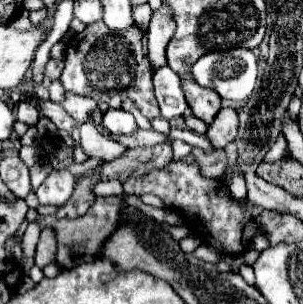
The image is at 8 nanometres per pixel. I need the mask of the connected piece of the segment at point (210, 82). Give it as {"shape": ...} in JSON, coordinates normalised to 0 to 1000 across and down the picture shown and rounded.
{"shape":[[[762,161],[749,174],[677,174],[657,201],[630,220],[630,247],[644,253],[650,280],[690,286],[729,313],[729,326],[762,332],[809,332],[842,293],[848,266],[848,188],[822,161]]]}

